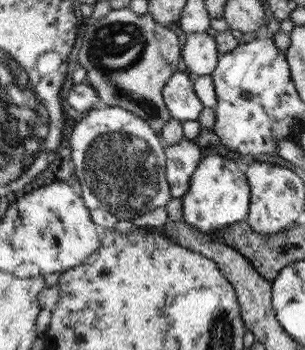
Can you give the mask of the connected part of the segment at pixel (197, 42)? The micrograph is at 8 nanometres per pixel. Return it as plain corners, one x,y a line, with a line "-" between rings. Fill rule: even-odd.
207,32
182,35
182,69
199,74
211,75
218,64
216,41

